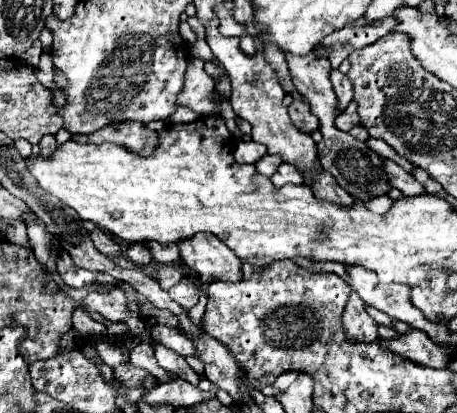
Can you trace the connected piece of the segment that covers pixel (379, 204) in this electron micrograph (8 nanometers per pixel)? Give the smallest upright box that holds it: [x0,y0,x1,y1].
[366,195,394,213]

